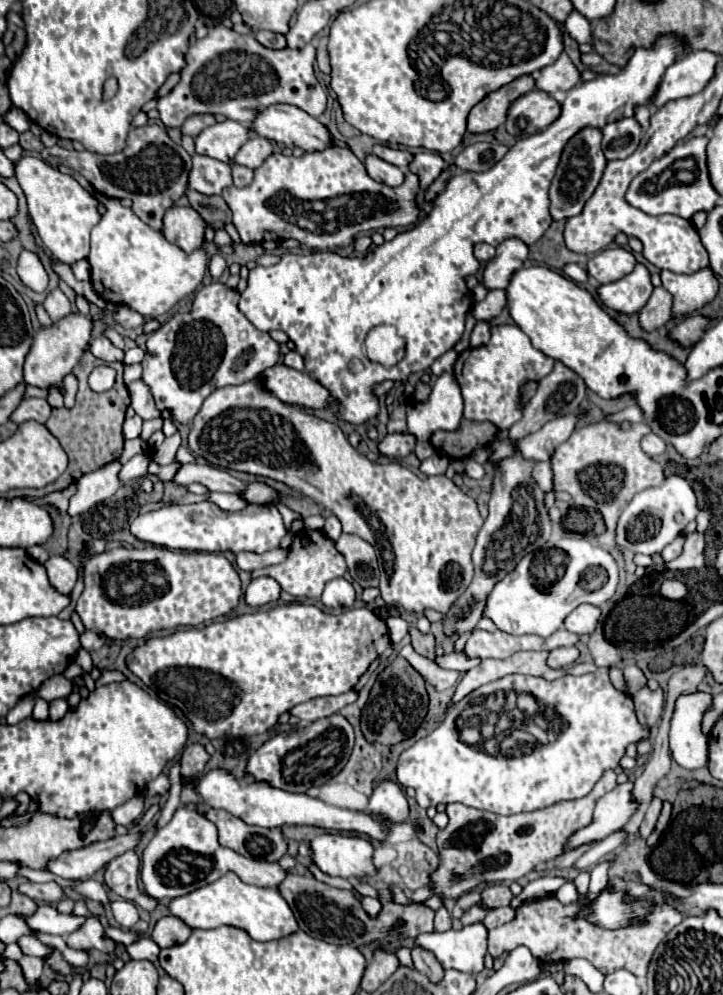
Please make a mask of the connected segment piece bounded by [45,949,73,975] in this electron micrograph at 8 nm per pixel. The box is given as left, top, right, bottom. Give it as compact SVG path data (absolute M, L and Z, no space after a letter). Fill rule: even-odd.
M55 949L53 955L51 955L49 959L45 959L45 961L47 961L59 975L71 975L71 973L73 973L73 967L61 957L61 953L59 953L57 949Z

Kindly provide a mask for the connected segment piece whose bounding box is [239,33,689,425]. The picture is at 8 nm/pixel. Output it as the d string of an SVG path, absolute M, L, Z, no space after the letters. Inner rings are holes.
M675 33L659 35L649 49L635 49L629 63L613 75L599 75L591 81L583 81L567 93L563 101L563 113L555 123L547 129L517 141L507 155L483 173L457 173L445 187L441 195L435 197L431 213L425 215L411 231L397 233L393 241L385 241L379 247L373 247L371 253L363 257L341 257L333 251L311 253L311 255L291 255L285 253L281 261L273 267L255 267L249 271L249 285L241 293L239 309L259 331L281 329L295 343L297 353L305 361L305 369L313 373L313 377L329 391L331 399L339 403L337 419L347 421L351 425L367 423L379 413L379 399L375 395L375 385L387 379L407 379L411 373L427 371L437 357L453 349L453 345L461 339L465 329L465 313L471 309L473 299L465 285L467 275L475 275L479 269L479 261L473 255L475 243L489 243L493 247L501 245L509 237L523 239L523 243L537 243L543 233L551 225L549 215L549 185L559 165L559 155L567 145L567 139L581 131L583 127L599 127L603 129L601 149L605 157L625 159L629 157L641 139L641 125L633 117L637 105L649 105L651 95L655 95L655 87L659 87L659 79L663 71L675 63L677 59L689 53L687 43L679 39ZM377 325L393 325L397 333L403 333L407 349L405 357L393 367L381 367L367 359L363 351L363 341L367 333Z

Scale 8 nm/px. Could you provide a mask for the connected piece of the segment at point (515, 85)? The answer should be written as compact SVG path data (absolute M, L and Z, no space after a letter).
M521 75L519 79L499 87L497 91L493 91L485 99L481 99L471 109L469 121L467 121L467 129L471 133L487 133L487 131L497 129L499 125L505 123L511 103L517 97L529 93L531 89L535 89L535 79L531 75Z

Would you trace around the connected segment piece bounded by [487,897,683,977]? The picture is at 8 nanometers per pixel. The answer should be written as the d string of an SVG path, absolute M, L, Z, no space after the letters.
M543 897L537 901L523 903L521 907L517 907L513 921L488 931L487 951L493 957L501 957L503 953L513 951L515 947L525 945L543 965L551 961L583 957L603 973L611 973L623 967L637 977L645 977L653 951L665 939L665 935L683 919L683 915L679 915L679 911L675 911L675 907L671 907L669 903L657 903L653 905L653 911L645 915L643 923L619 929L603 929L593 925L585 915L581 915L581 911L581 903L561 905L555 897Z

